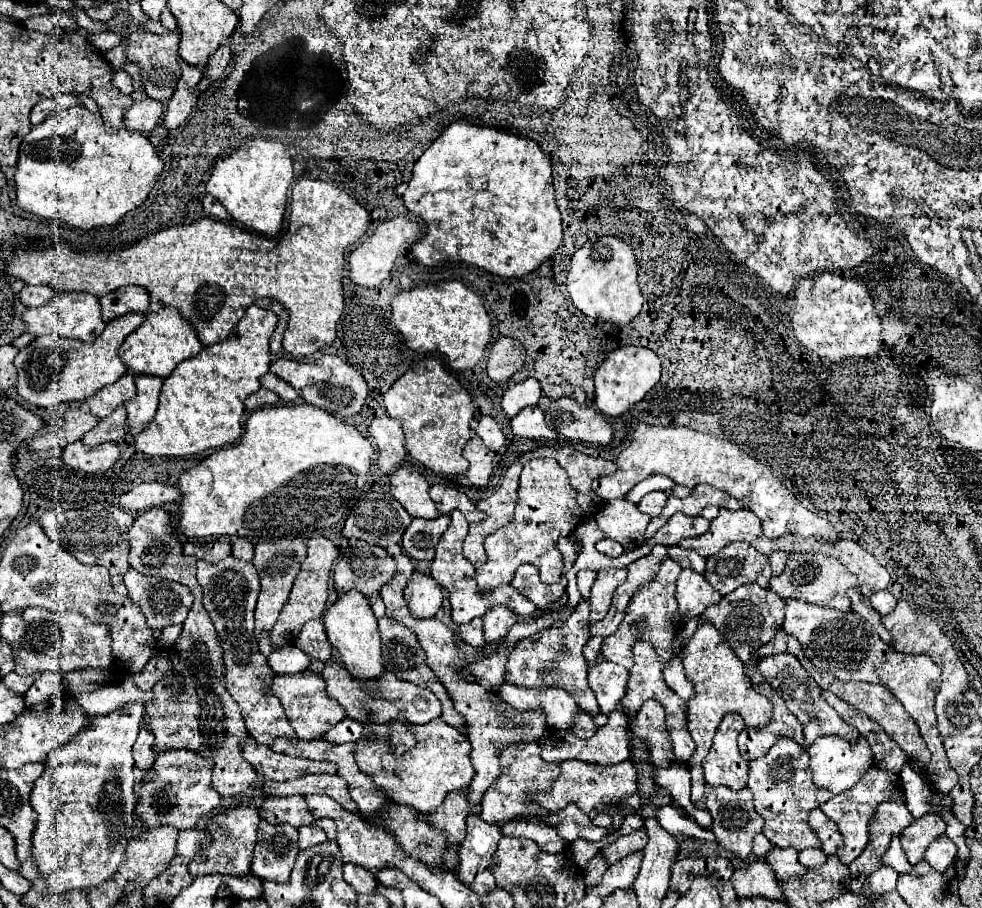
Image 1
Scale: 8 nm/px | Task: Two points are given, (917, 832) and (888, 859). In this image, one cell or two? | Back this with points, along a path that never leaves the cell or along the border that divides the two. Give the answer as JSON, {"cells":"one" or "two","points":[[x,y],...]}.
{"cells":"two","points":[[902,833],[900,839],[902,849],[905,851],[906,859],[912,865],[914,865]]}

